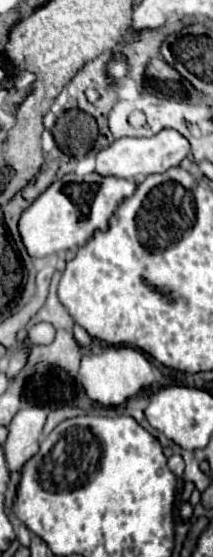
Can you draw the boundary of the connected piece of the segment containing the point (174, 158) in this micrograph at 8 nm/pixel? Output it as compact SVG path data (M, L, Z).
M162 130L152 138L120 138L108 148L96 154L96 174L116 178L146 178L150 174L162 174L172 166L178 166L190 152L190 144L176 130Z

